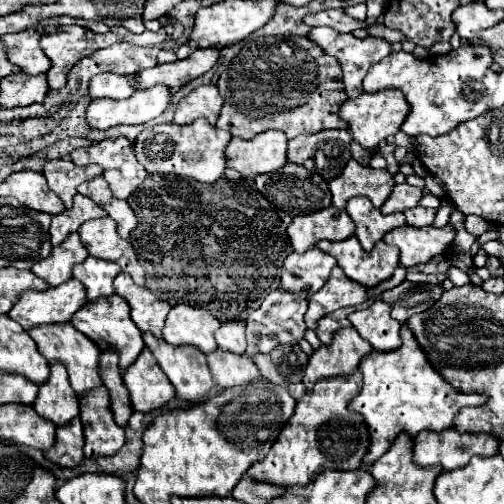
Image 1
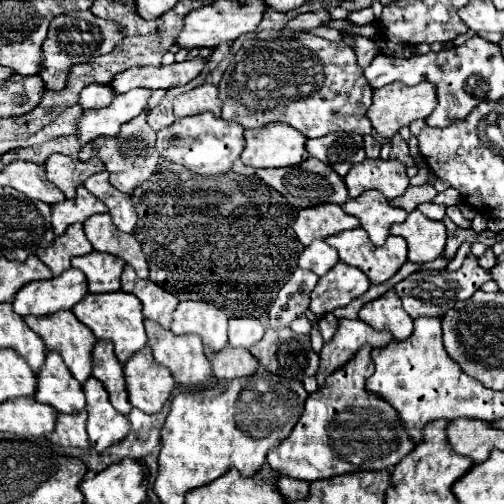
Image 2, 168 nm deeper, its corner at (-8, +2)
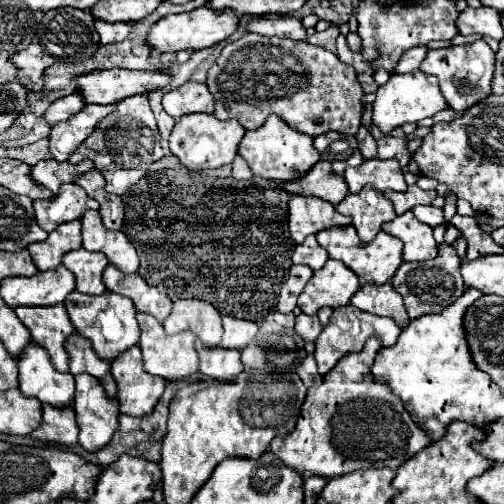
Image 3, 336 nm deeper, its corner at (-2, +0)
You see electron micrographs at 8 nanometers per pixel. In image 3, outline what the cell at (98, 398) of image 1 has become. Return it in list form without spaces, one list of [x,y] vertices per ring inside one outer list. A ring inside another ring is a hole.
[[[90,374],[76,376],[76,396],[74,396],[76,424],[80,428],[80,444],[88,452],[104,448],[114,430],[118,428],[118,402],[108,398],[104,386],[98,378]]]

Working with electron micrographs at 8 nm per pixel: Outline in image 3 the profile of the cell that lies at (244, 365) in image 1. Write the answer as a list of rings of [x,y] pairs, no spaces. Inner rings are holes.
[[[198,342],[198,360],[200,360],[200,372],[220,380],[220,382],[230,382],[234,376],[238,376],[244,366],[240,362],[240,352],[238,350],[226,350],[220,346],[204,346]]]

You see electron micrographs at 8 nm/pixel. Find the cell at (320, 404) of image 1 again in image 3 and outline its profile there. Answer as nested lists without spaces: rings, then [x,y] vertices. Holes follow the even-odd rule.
[[[362,352],[346,354],[320,386],[308,388],[298,424],[292,434],[272,440],[272,452],[300,474],[318,474],[336,478],[362,468],[398,470],[406,460],[430,444],[430,438],[412,420],[404,402],[390,386],[374,380],[368,368],[362,368]]]

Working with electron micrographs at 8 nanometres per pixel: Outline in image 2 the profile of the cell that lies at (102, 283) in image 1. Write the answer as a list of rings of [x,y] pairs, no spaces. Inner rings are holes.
[[[94,250],[86,256],[72,258],[72,266],[86,274],[88,290],[92,294],[104,294],[120,290],[120,274],[126,262],[120,260],[118,256]]]

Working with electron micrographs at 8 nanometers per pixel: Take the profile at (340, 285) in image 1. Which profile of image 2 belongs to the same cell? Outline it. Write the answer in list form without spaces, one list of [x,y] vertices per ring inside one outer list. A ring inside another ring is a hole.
[[[338,262],[326,276],[322,276],[312,290],[310,310],[316,318],[336,308],[350,304],[354,298],[362,296],[370,288],[368,276],[344,262]]]

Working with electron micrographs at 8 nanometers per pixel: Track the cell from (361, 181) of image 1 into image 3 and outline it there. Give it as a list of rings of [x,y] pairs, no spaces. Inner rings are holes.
[[[378,158],[364,160],[362,166],[346,170],[344,178],[346,178],[352,194],[358,194],[366,184],[370,184],[382,192],[384,190],[406,192],[406,188],[408,188],[398,160],[378,160]]]

